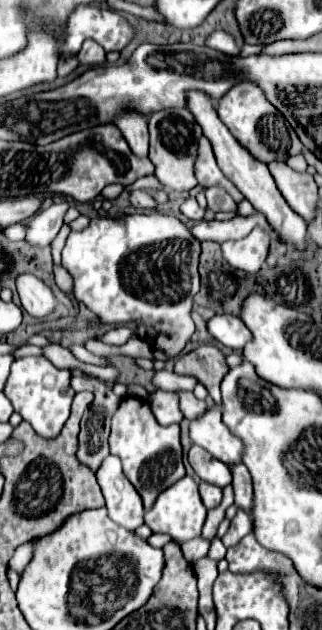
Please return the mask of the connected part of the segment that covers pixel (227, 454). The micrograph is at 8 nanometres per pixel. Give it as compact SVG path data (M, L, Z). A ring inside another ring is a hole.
M214 404L202 418L190 422L190 438L194 444L206 448L214 458L228 466L242 462L244 444L228 430L222 422L220 408Z

